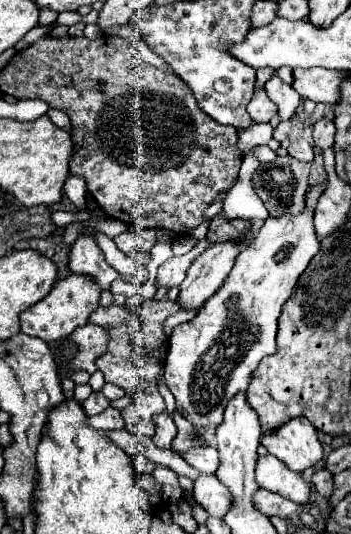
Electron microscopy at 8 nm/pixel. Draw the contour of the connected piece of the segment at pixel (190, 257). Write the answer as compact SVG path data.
M201 240L201 242L197 242L197 244L193 246L191 252L187 252L187 254L183 254L183 256L173 256L173 258L169 258L167 262L163 262L163 264L159 266L159 270L157 270L155 286L157 286L157 288L159 288L159 286L165 286L167 290L173 288L173 286L179 286L179 284L185 280L187 268L193 264L193 260L195 260L207 246L209 246L209 242Z

